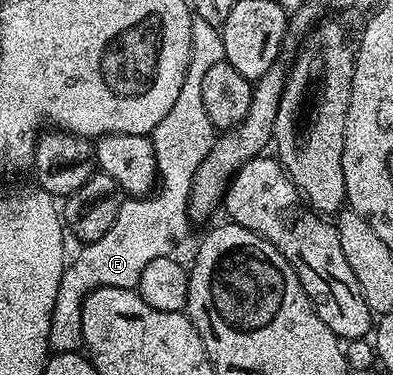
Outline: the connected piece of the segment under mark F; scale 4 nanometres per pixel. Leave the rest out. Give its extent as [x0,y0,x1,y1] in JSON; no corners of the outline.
[49,16,224,353]

